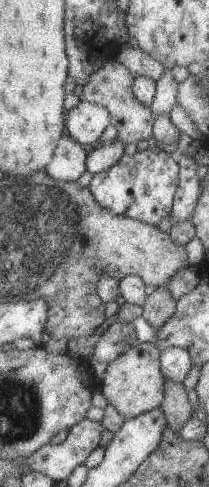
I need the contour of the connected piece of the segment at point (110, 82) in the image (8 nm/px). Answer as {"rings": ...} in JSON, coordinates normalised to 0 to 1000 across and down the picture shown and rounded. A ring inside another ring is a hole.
{"rings":[[[512,123],[474,138],[455,140],[445,150],[411,162],[392,175],[392,189],[378,197],[388,209],[435,209],[474,214],[517,228],[522,253],[550,261],[555,283],[584,290],[589,298],[608,294],[651,296],[727,277],[727,242],[708,218],[675,216],[632,193],[632,175],[641,156],[617,144],[560,125]]]}

